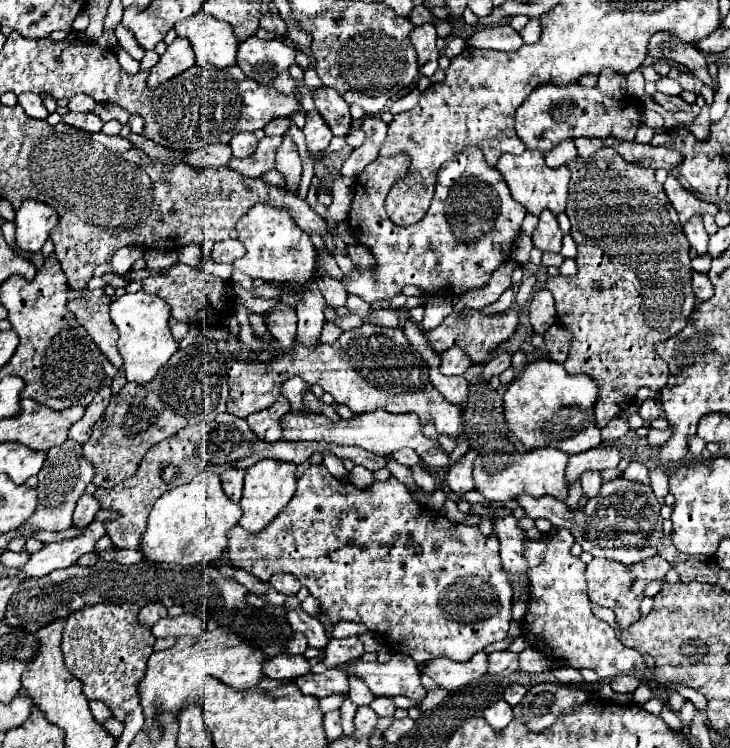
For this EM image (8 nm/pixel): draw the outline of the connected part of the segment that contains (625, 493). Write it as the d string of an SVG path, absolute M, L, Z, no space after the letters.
M624 477L604 481L600 493L592 497L582 511L570 511L566 503L550 497L534 499L530 495L518 495L516 501L528 517L544 517L554 527L570 529L582 549L592 553L594 557L606 557L626 565L634 565L653 556L656 553L656 543L662 539L660 503L654 497L650 485L628 481Z

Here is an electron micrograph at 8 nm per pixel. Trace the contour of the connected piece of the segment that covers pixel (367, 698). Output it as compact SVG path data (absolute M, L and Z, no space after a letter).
M358 677L350 679L350 699L356 703L356 705L370 705L374 695L370 693L368 687L364 687L366 683L360 681Z

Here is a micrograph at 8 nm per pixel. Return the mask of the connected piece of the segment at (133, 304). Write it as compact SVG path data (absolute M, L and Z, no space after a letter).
M146 291L126 293L116 301L112 301L110 317L120 331L118 351L124 359L126 379L136 383L148 383L150 379L154 379L158 369L178 351L178 341L172 337L172 331L168 325L170 305L162 297Z

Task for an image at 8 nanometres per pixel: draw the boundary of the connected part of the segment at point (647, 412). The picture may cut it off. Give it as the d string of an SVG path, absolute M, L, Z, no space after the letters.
M646 399L642 405L640 405L640 417L644 421L652 421L652 419L658 419L662 415L662 409L658 405L658 401L654 399Z

